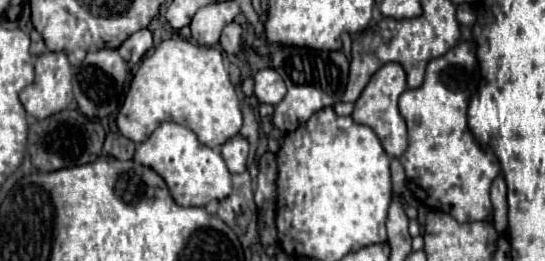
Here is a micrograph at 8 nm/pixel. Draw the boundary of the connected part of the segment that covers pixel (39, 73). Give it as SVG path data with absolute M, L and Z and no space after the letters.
M42 53L36 59L36 79L20 93L20 103L34 119L64 111L72 101L72 65L64 53Z

